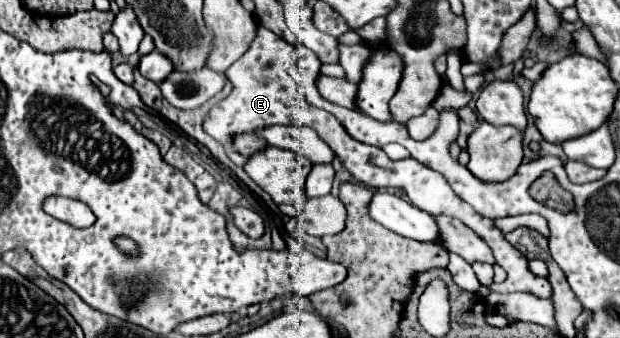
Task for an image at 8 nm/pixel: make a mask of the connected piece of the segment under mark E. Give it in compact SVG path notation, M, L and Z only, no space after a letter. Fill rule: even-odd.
M258 27L256 39L252 41L250 49L234 63L228 67L226 77L232 83L232 91L228 97L218 101L204 117L204 131L214 137L218 143L222 145L232 145L234 135L240 133L254 133L262 127L272 127L272 125L304 125L304 127L312 127L328 145L330 149L336 153L336 157L340 157L342 165L350 171L350 175L366 185L366 187L396 187L402 189L410 203L430 215L448 215L448 217L456 217L460 219L464 225L468 225L472 231L476 231L494 251L496 263L508 273L506 281L500 285L490 285L490 289L494 293L514 293L514 291L526 291L526 293L534 293L540 297L552 297L552 287L548 283L548 279L544 277L536 277L528 271L528 261L526 257L514 249L514 245L510 245L504 239L504 233L494 225L492 219L478 215L468 203L462 203L462 199L458 199L454 195L454 191L450 189L450 185L446 183L446 179L430 169L424 167L422 163L418 163L416 159L402 159L402 161L390 161L386 157L386 153L380 147L372 147L366 143L360 143L356 139L352 139L346 129L338 123L338 119L322 109L312 107L306 97L302 95L302 91L296 87L296 83L292 81L292 77L286 71L284 61L288 59L288 55L292 53L292 45L288 45L284 39L280 39L278 35L274 35L270 29L266 27Z

